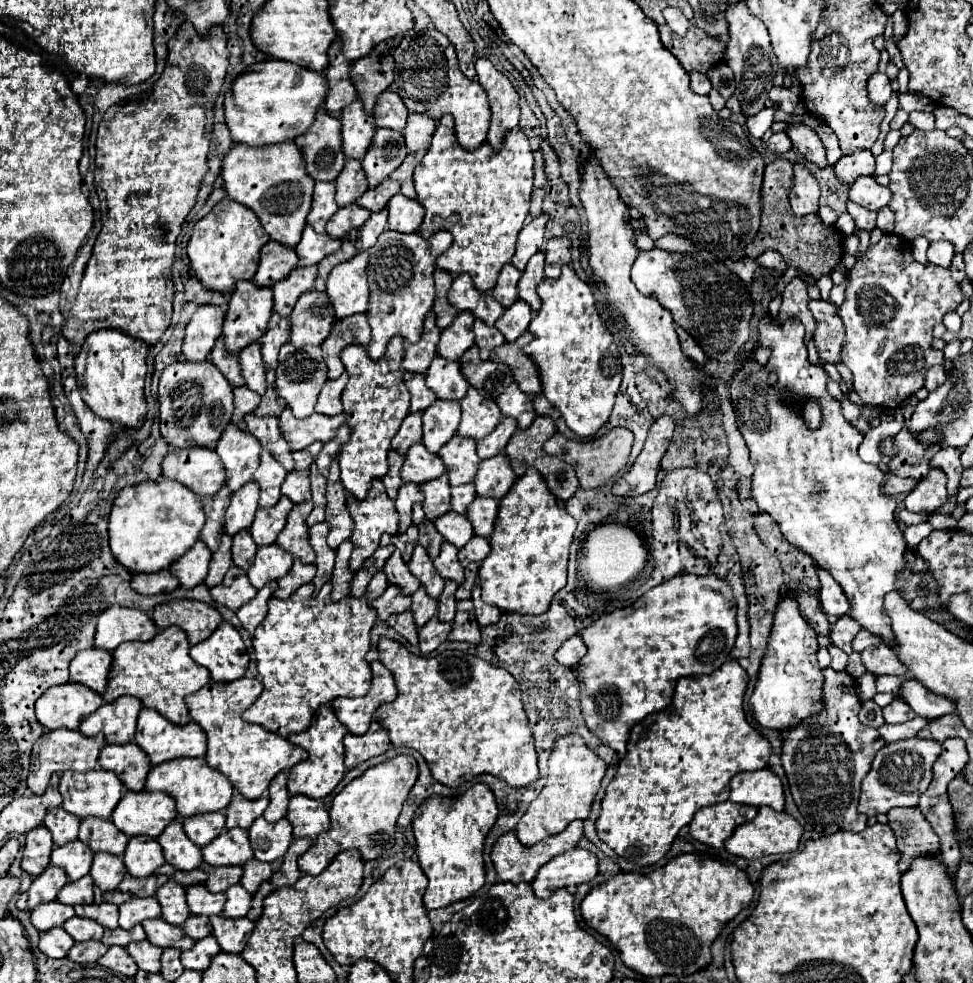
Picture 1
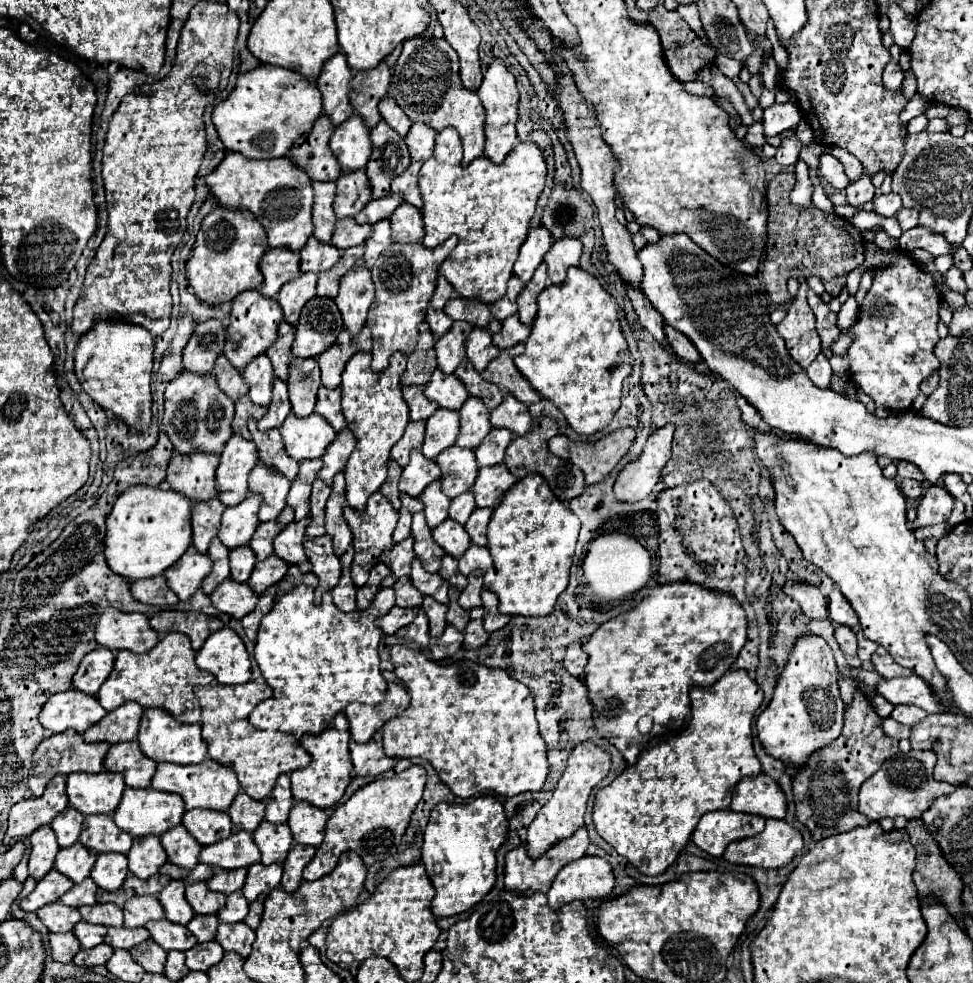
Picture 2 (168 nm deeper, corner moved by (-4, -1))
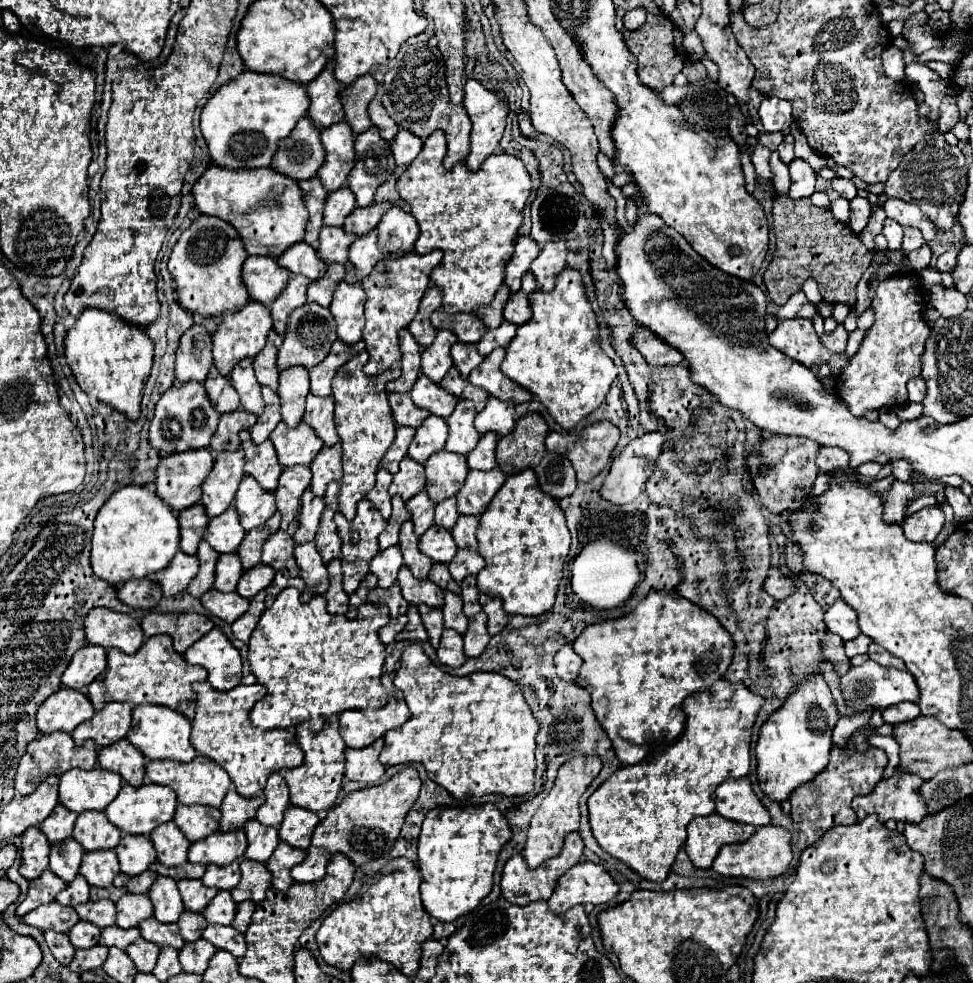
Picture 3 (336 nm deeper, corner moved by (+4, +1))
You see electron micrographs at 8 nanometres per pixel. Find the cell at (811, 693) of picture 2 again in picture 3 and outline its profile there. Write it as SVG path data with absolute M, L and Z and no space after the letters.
M822 674L808 676L796 692L788 696L784 706L770 716L760 728L760 740L756 746L758 784L770 800L788 800L798 786L814 780L814 776L826 768L836 722L838 710Z

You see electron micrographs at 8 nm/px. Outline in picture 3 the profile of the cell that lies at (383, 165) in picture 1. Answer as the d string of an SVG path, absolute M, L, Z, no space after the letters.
M368 128L356 136L356 164L348 176L348 188L356 196L358 206L368 206L374 200L376 188L394 172L394 156L390 142L382 140L378 128Z

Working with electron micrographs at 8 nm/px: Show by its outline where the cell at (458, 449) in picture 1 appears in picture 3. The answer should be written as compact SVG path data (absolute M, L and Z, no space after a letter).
M436 452L426 460L426 494L432 502L442 502L462 488L468 476L466 456L458 456L452 452Z

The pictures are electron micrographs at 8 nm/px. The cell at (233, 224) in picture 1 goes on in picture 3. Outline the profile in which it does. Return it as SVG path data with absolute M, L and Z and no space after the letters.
M212 216L196 218L192 226L182 232L168 260L168 270L176 282L178 304L186 308L186 312L202 316L218 316L244 308L250 300L240 276L246 256L242 240L230 224Z

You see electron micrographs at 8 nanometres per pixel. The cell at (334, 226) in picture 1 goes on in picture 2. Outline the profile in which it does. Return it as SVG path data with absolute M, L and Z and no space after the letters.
M344 218L344 220L336 222L334 234L332 234L332 244L346 250L350 246L364 244L368 234L372 234L372 226L358 224L358 222L354 222L354 218Z

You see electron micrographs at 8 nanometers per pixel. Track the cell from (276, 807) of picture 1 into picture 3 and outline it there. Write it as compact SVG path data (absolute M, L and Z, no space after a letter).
M274 772L268 782L266 782L266 788L264 788L264 796L266 796L266 802L258 808L256 812L256 820L264 826L274 826L278 828L280 822L282 822L282 816L284 816L284 810L288 808L290 800L288 800L288 788L286 788L286 782L284 778Z

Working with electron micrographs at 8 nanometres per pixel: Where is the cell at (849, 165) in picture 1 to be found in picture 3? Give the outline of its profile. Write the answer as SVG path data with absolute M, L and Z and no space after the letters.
M856 196L850 202L850 206L852 206L852 212L850 212L850 224L848 226L854 230L854 234L860 234L872 216L872 204L868 200Z

